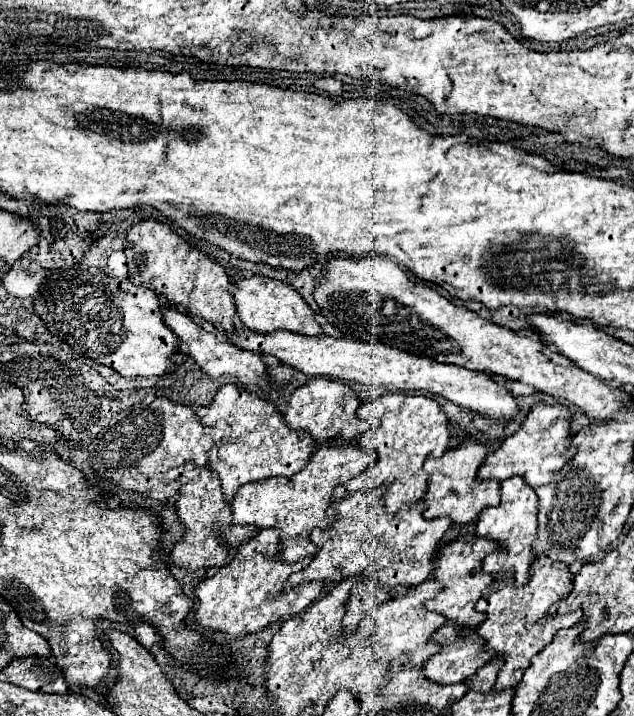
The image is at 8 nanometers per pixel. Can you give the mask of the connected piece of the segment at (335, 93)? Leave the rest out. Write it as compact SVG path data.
M320 77L316 79L316 89L322 93L328 93L332 97L340 97L342 95L342 81L334 79L334 77Z

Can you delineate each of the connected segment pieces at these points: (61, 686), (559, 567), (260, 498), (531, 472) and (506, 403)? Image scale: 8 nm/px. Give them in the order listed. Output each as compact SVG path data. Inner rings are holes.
M54 675L54 679L50 683L46 683L42 687L42 691L46 691L46 693L68 693L68 687L60 675Z
M542 555L534 561L532 571L534 573L532 573L530 581L522 587L514 585L512 571L498 573L494 577L494 583L484 593L484 599L488 603L486 605L488 619L478 627L478 633L486 641L486 645L496 651L496 655L506 659L504 667L498 673L498 681L496 681L498 691L516 687L520 683L524 671L530 667L530 659L552 641L554 633L558 629L570 627L582 619L582 611L574 611L568 615L554 615L550 619L552 603L556 603L558 599L562 599L564 595L568 595L572 591L574 577L572 577L568 565L552 561L546 555Z
M338 445L338 447L320 447L310 463L290 475L290 477L270 477L254 483L246 483L238 489L232 511L234 525L256 525L258 529L278 527L282 529L280 537L280 559L282 561L300 561L318 553L318 547L310 541L310 531L316 527L332 525L332 517L326 517L326 509L332 503L334 487L346 483L348 479L360 475L364 469L374 467L378 455L376 451L366 451L358 445Z
M536 403L528 411L526 419L522 421L522 427L504 439L504 443L488 455L486 463L478 471L478 479L498 479L504 481L508 477L520 475L526 479L526 483L536 489L540 485L552 483L554 473L564 467L568 459L574 457L574 447L570 447L570 423L572 423L572 411L564 405L548 405L548 403Z
M246 327L232 329L232 337L228 333L226 341L232 345L238 345L240 349L256 351L256 353L268 353L278 357L284 365L302 371L306 375L314 377L332 377L340 381L358 381L372 387L384 387L390 393L414 393L414 391L426 391L440 395L444 399L450 399L456 405L468 407L476 413L482 413L494 421L512 419L518 413L518 405L510 391L488 379L486 373L468 371L464 367L456 365L444 365L436 363L434 359L416 357L406 351L400 351L396 347L388 347L384 343L370 343L370 341L348 341L348 339L334 339L328 335L318 337L306 337L292 331L274 331L274 333L256 333Z

